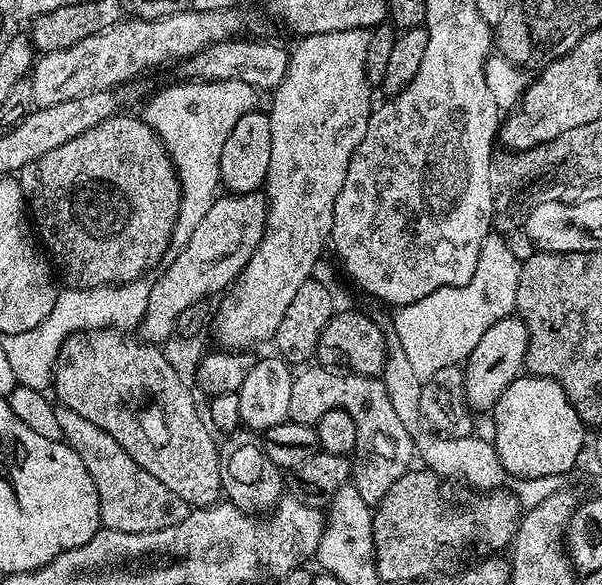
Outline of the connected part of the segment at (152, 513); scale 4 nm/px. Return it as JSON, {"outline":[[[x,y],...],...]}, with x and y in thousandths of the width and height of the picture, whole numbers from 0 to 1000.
{"outline":[[[90,691],[88,701],[91,716],[98,716],[103,749],[125,756],[131,785],[138,785],[138,798],[145,798],[145,812],[151,812],[151,826],[158,826],[173,903],[206,911],[249,911],[271,908],[271,901],[291,901],[291,894],[311,887],[317,865],[297,853],[291,839],[271,832],[251,805],[238,805],[238,798],[231,798],[231,791],[224,791],[224,785],[218,785],[218,778],[211,778],[178,737],[171,737],[171,730],[158,730],[158,723],[138,716],[131,703],[118,703],[110,692]]]}

